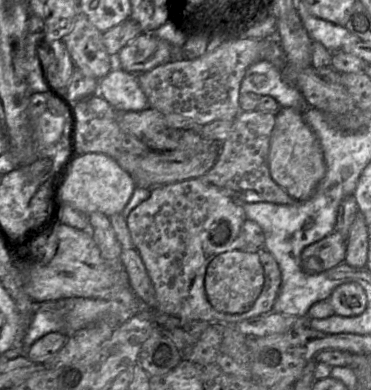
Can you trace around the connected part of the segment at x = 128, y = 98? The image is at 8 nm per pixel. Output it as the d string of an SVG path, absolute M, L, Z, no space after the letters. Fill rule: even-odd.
M113 68L98 81L97 95L103 97L116 111L141 111L149 108L138 75Z

